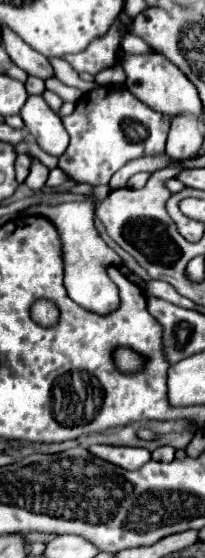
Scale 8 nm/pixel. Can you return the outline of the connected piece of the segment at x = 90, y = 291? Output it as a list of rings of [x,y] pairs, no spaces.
[[[98,185],[92,189],[88,199],[72,201],[72,203],[60,203],[60,205],[32,205],[28,207],[28,215],[42,215],[48,219],[60,237],[62,243],[62,259],[64,259],[64,271],[66,271],[66,291],[72,301],[76,301],[80,307],[90,309],[94,313],[110,313],[118,307],[118,289],[110,281],[106,269],[110,265],[120,265],[122,259],[118,253],[104,243],[104,239],[98,235],[94,227],[96,207],[104,197],[110,193],[108,185]]]

